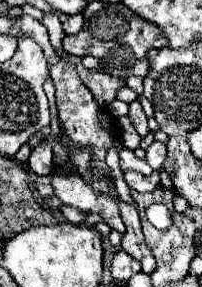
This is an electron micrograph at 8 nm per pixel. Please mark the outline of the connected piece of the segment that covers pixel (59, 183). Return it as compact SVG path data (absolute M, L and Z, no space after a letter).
M68 161L62 165L70 175L64 177L62 171L54 169L54 177L52 177L52 187L58 195L58 199L64 203L64 205L70 205L70 207L76 207L84 213L98 213L106 225L110 225L110 229L116 229L124 235L126 227L120 219L120 213L118 213L118 201L116 199L110 199L108 195L102 195L98 191L94 191L88 183L82 181L82 177L78 175L76 167Z

